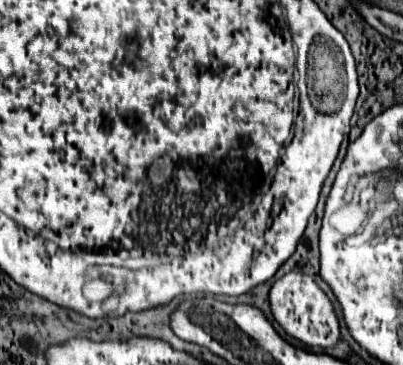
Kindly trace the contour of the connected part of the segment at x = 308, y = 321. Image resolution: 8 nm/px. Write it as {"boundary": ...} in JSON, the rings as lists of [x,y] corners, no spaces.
{"boundary":[[[286,273],[272,285],[270,291],[270,305],[274,317],[280,321],[284,331],[310,347],[328,349],[338,343],[340,339],[340,325],[338,315],[330,297],[320,289],[320,285],[306,273]]]}

